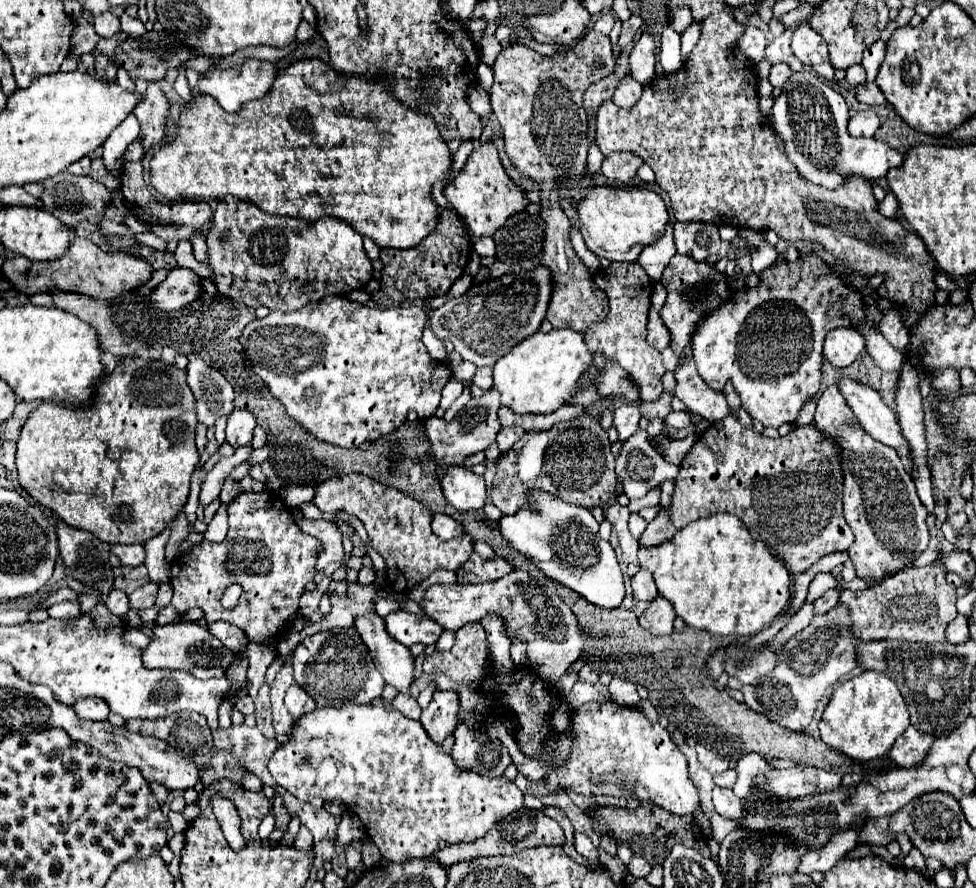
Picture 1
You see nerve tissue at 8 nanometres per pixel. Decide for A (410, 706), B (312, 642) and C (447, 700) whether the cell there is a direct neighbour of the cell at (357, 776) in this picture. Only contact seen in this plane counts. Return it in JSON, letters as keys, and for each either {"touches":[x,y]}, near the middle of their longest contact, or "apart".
{"A":{"touches":[403,714]},"B":{"touches":[346,705]},"C":{"touches":[427,733]}}

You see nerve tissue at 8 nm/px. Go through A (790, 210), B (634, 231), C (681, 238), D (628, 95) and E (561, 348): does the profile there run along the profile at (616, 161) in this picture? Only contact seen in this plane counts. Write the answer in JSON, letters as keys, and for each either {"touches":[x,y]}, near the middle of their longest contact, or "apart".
{"A":{"touches":[628,150]},"B":{"touches":[621,183]},"C":"apart","D":"apart","E":"apart"}

